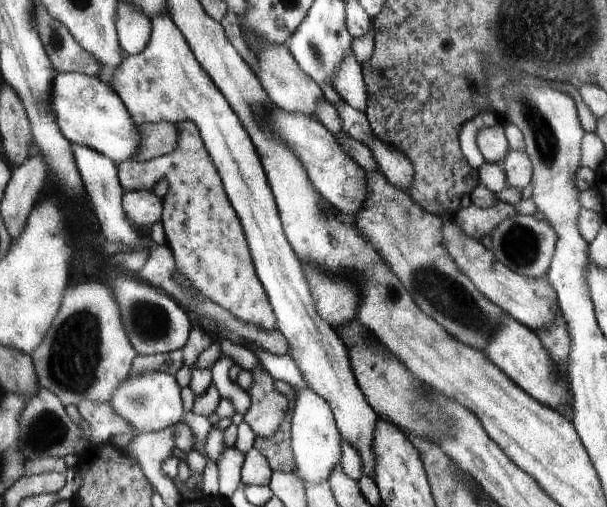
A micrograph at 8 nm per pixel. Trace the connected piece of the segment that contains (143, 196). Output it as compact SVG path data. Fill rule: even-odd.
M151 191L125 192L122 197L127 217L138 228L152 226L164 215L163 197Z

